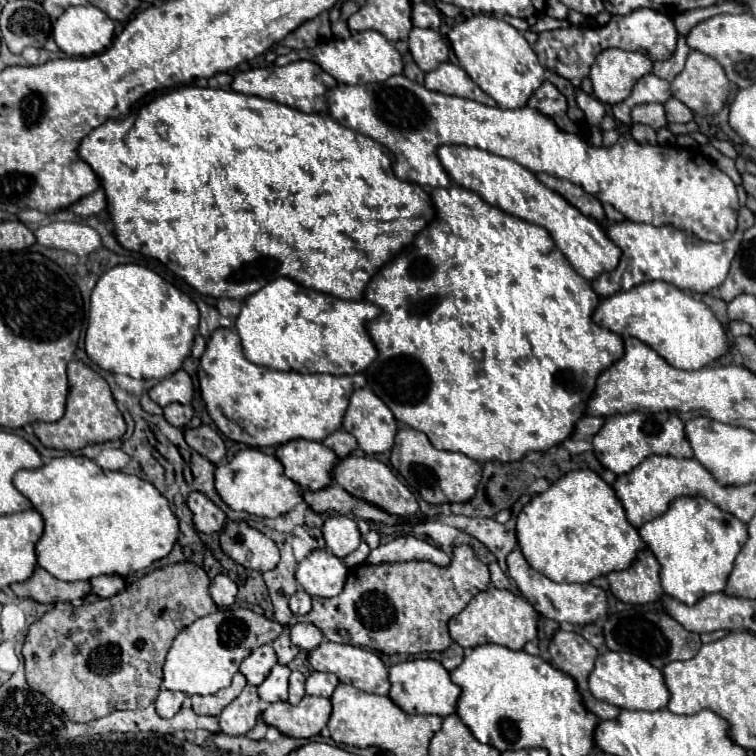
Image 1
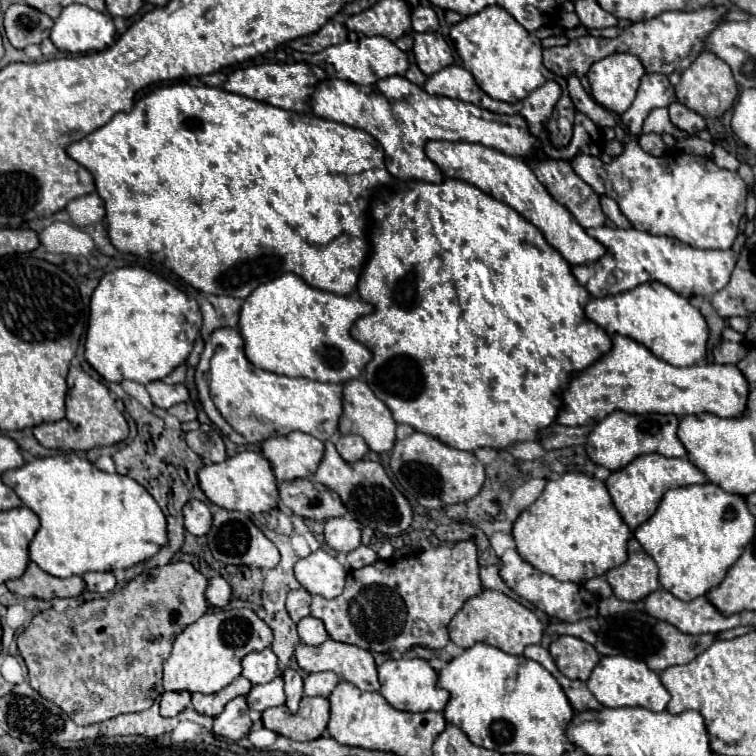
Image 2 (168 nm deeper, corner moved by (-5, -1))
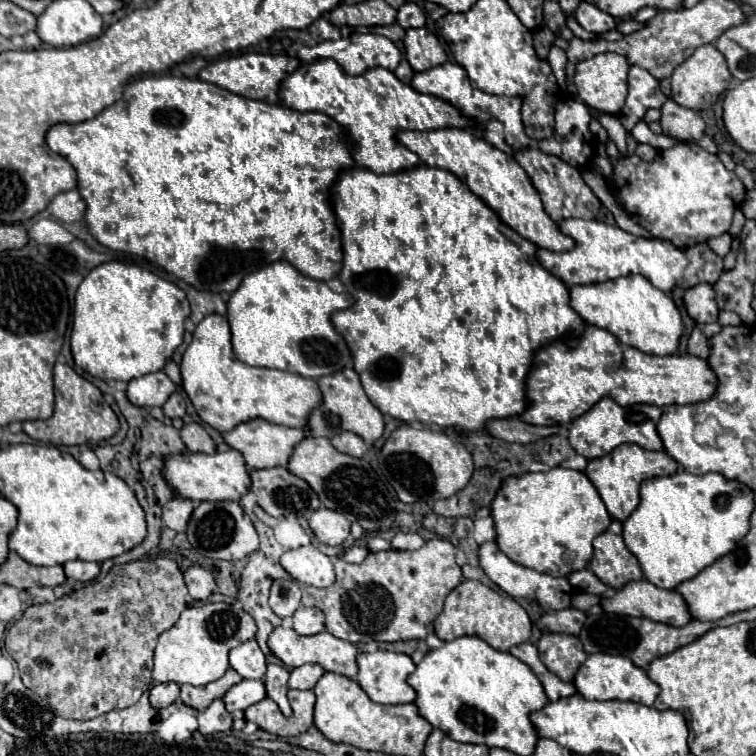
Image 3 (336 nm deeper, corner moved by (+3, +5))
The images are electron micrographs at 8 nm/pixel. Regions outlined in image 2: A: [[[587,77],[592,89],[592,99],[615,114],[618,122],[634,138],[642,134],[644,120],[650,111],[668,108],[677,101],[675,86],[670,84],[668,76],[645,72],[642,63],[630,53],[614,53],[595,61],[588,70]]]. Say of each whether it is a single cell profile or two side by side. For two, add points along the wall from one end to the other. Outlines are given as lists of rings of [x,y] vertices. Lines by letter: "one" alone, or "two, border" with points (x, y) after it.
A: two, border (645, 72), (639, 80), (632, 102), (618, 117)

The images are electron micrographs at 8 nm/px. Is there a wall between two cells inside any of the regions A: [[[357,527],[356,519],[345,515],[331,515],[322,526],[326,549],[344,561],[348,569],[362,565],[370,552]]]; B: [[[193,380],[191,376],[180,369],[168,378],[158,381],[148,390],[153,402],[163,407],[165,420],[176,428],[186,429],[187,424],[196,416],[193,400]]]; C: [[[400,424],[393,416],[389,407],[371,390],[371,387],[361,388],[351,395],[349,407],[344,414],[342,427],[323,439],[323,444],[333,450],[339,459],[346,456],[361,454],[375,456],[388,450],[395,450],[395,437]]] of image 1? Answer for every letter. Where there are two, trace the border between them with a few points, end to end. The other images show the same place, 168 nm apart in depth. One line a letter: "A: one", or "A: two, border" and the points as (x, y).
A: two, border (362, 538), (356, 548), (344, 560)
B: two, border (190, 405), (188, 403), (173, 402), (163, 407)
C: two, border (341, 427), (346, 429), (355, 438), (358, 449)

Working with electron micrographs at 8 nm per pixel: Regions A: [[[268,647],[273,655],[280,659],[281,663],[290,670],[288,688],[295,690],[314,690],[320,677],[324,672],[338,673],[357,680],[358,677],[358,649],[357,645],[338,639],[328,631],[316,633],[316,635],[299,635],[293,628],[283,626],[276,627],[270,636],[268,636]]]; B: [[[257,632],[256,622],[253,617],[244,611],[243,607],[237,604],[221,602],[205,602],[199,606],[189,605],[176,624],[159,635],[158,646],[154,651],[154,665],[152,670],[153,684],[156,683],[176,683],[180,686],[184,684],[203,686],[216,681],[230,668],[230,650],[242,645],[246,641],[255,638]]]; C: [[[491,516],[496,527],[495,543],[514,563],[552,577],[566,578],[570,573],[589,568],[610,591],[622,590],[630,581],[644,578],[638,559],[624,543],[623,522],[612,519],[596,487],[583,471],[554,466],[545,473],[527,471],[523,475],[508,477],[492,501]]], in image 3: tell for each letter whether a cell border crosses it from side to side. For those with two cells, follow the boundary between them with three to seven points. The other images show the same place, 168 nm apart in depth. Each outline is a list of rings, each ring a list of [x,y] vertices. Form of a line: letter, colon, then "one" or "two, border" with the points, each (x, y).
A: two, border (290, 670), (305, 663), (314, 663), (318, 664), (325, 671)
B: one
C: two, border (612, 519), (592, 542), (593, 555), (589, 561), (589, 567)

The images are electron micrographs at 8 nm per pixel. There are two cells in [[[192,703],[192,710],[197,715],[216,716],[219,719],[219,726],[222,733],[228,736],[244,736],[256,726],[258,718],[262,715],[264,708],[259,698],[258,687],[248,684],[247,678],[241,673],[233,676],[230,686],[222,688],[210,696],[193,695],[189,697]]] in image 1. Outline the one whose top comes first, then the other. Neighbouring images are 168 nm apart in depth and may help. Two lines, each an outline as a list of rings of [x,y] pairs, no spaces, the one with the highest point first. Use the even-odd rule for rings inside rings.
[[[237,673],[233,676],[231,685],[227,688],[222,688],[219,692],[210,694],[210,696],[193,695],[189,697],[192,710],[197,715],[218,717],[223,709],[241,694],[247,684],[247,678],[243,674]]]
[[[247,684],[241,694],[219,714],[219,726],[228,736],[244,736],[256,726],[264,708],[258,687]]]

